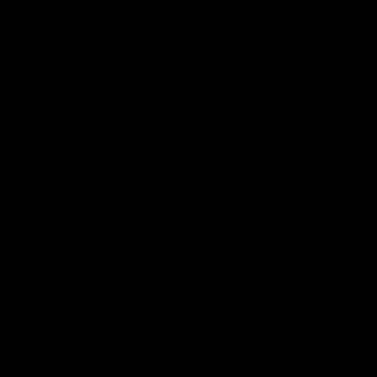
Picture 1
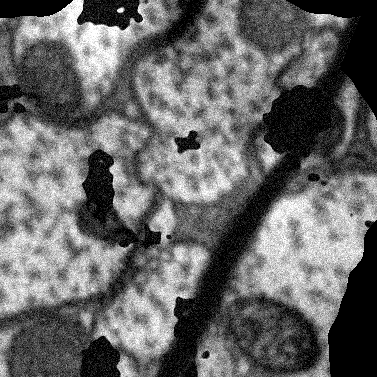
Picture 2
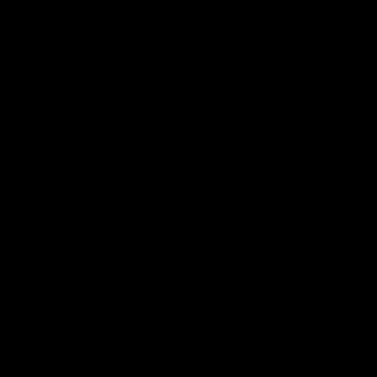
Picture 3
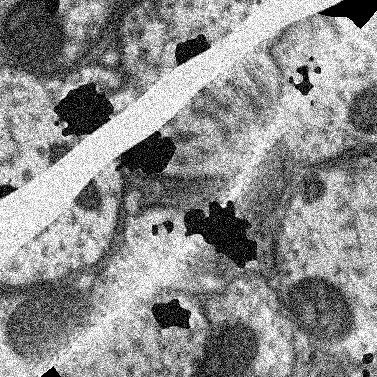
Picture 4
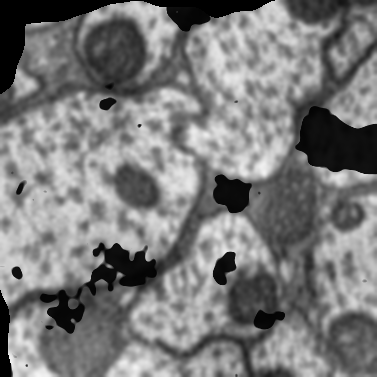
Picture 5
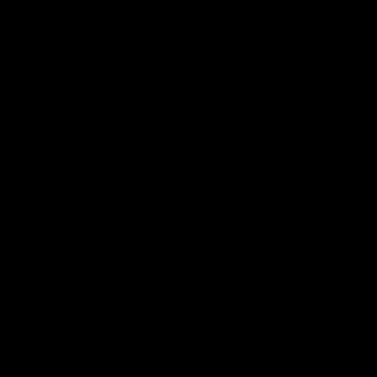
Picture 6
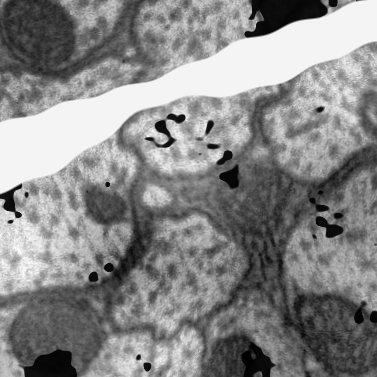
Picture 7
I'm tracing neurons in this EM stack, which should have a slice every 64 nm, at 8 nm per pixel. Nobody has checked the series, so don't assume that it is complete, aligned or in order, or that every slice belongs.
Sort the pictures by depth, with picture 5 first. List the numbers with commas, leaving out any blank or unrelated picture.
5, 4, 2, 7

